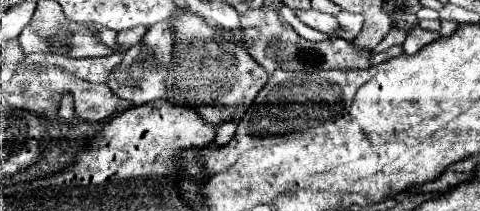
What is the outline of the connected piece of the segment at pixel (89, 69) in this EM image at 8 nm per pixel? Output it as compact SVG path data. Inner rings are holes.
M29 53L23 65L35 63L35 65L59 65L71 75L79 75L83 79L95 81L95 83L107 83L109 73L115 65L123 61L123 53L111 53L105 57L85 57L85 59L73 59L59 53Z

